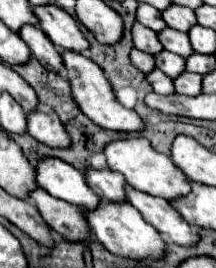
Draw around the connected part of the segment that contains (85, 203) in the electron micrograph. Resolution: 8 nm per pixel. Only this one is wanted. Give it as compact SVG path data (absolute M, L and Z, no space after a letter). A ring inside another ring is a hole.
M44 158L36 164L36 172L40 188L50 192L52 196L74 206L82 206L84 210L96 208L96 204L100 204L100 196L96 196L92 188L88 188L84 174L74 166L58 158Z

